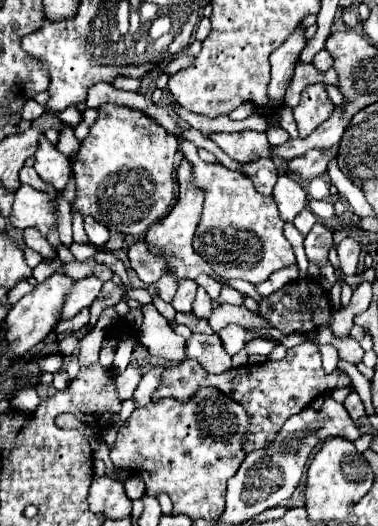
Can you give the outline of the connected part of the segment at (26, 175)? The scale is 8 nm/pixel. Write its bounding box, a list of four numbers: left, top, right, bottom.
[20,166,56,196]

